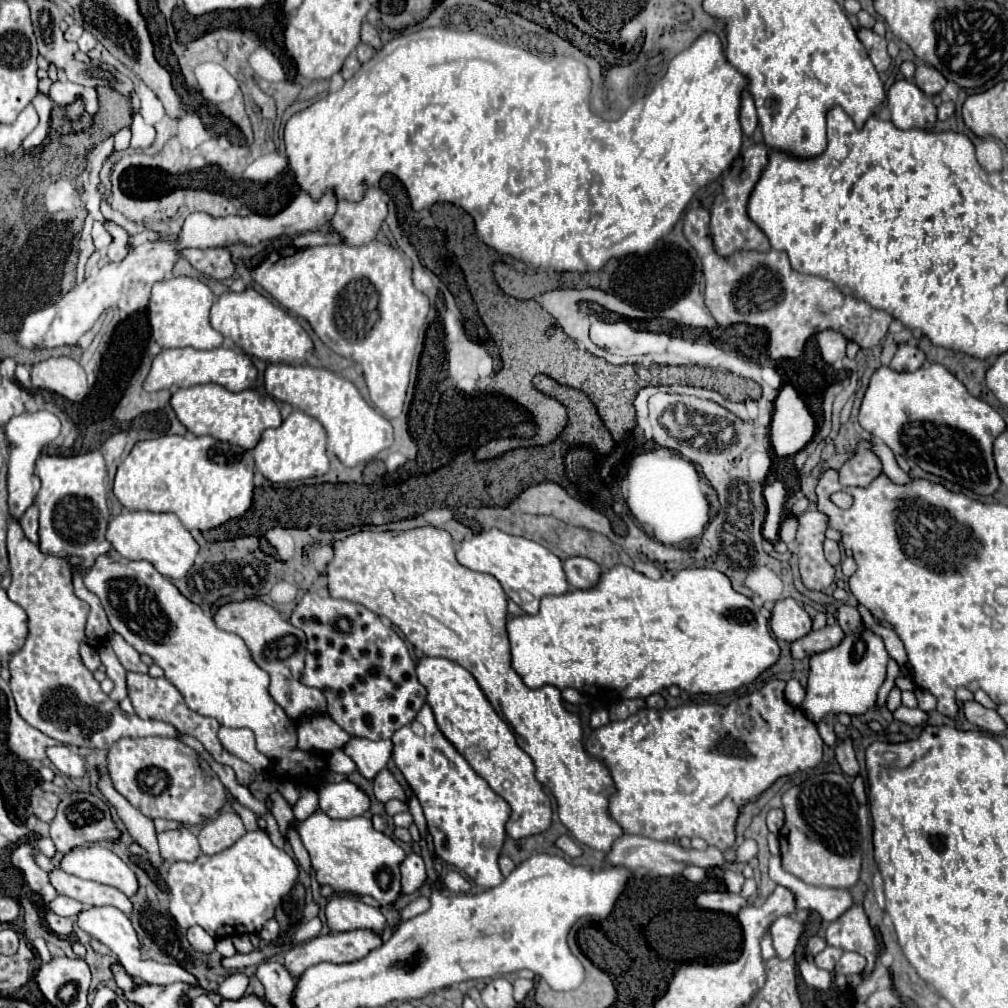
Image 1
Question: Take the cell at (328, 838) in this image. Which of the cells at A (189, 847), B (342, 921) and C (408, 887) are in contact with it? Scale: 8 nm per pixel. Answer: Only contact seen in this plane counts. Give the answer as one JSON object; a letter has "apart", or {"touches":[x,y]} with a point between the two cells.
{"A":"apart","B":{"touches":[347,893]},"C":{"touches":[400,873]}}

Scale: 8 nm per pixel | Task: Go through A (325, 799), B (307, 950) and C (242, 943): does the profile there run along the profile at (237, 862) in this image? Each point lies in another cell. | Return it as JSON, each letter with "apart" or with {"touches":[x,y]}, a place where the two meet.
{"A":"apart","B":"apart","C":{"touches":[239,934]}}

